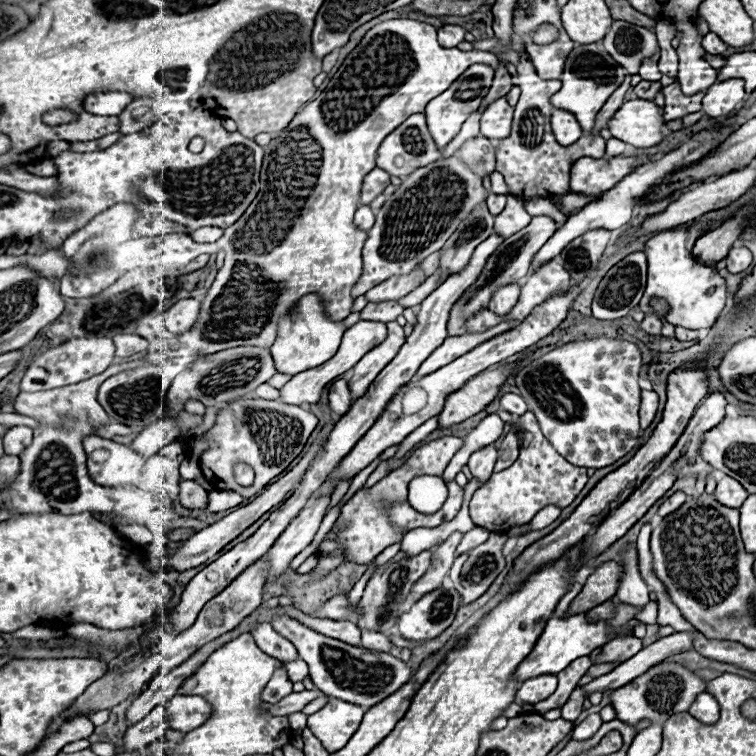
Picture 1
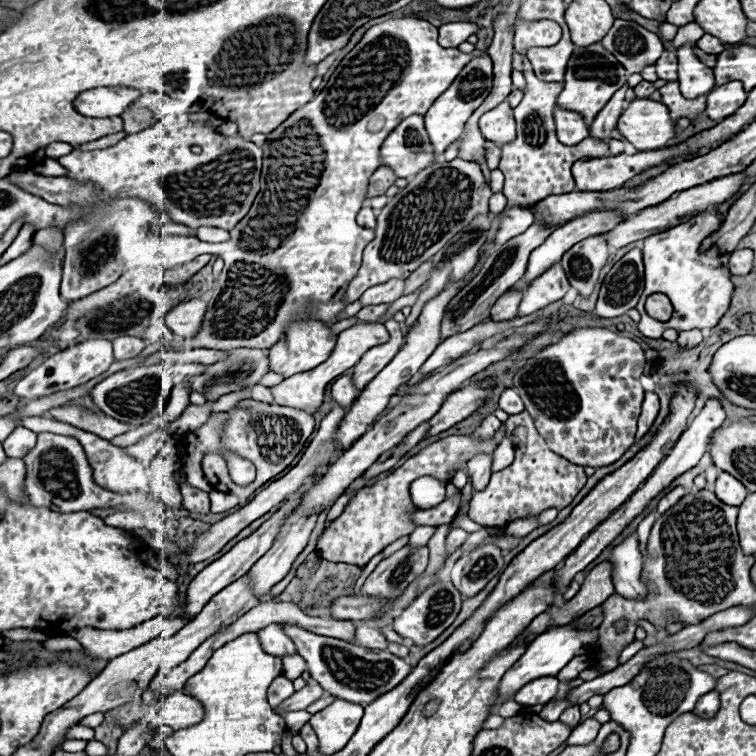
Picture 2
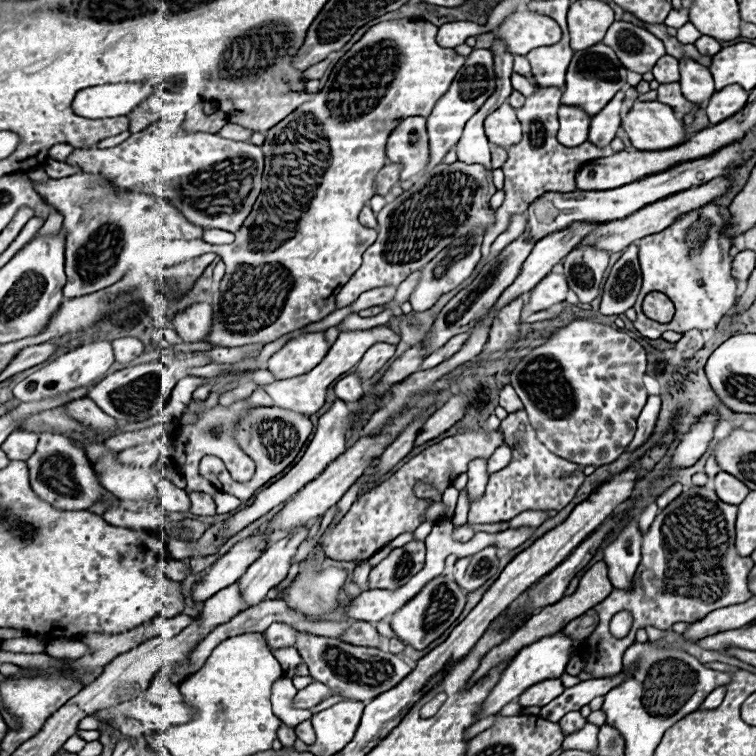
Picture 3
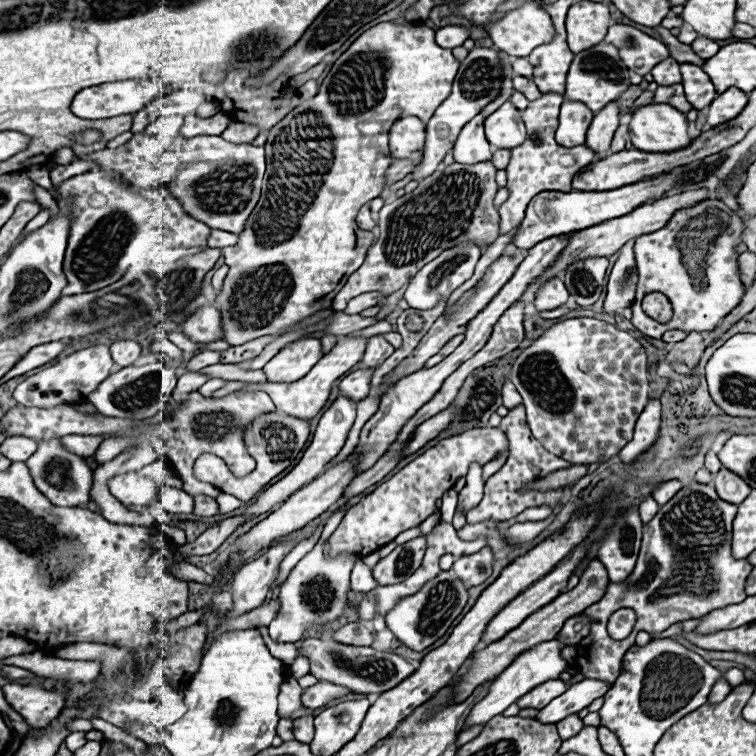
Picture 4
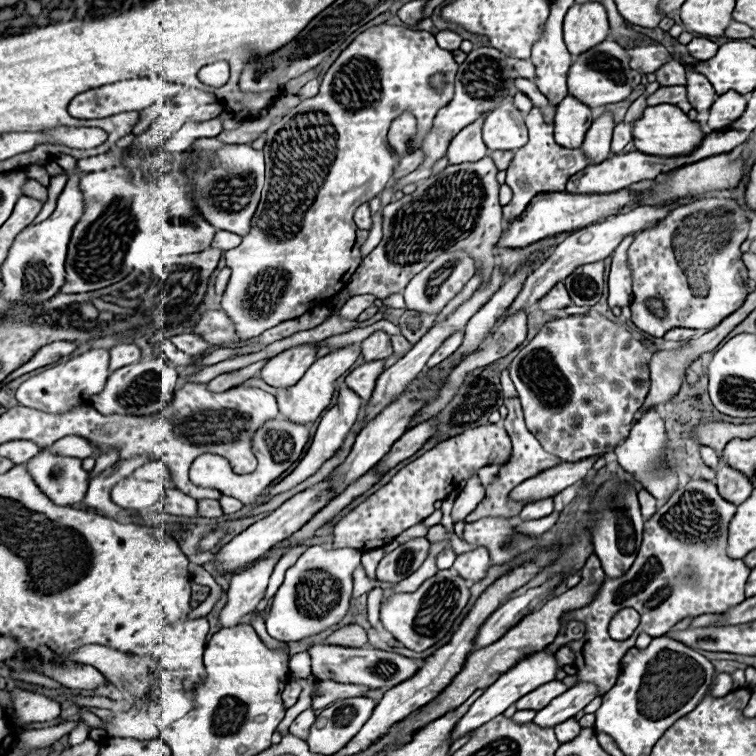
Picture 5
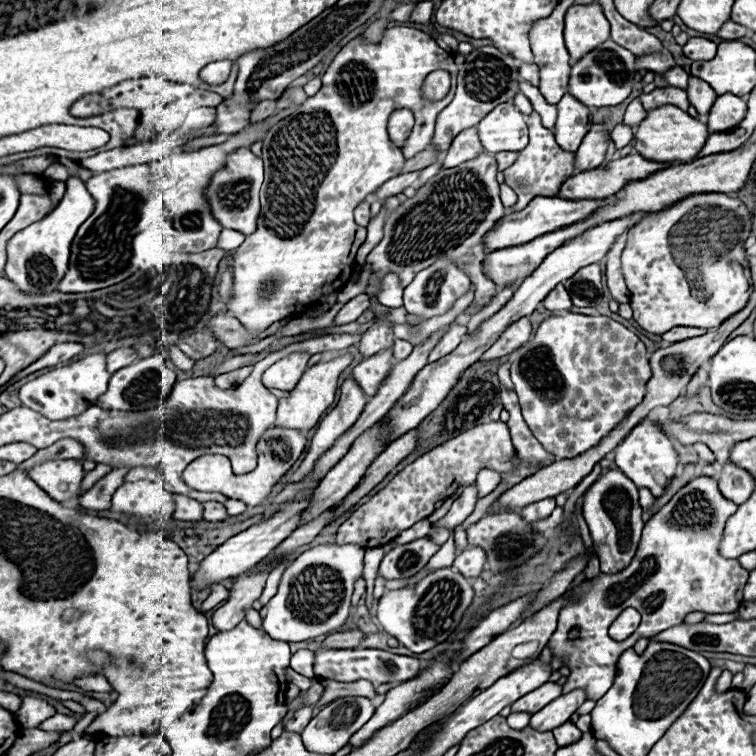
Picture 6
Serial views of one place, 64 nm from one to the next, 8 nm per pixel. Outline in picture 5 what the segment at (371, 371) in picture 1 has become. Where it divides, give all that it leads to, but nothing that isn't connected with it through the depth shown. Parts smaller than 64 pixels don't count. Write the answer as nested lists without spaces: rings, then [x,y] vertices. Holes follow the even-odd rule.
[[[374,332],[362,342],[364,362],[382,360],[382,358],[388,358],[390,354],[392,354],[392,346],[390,346],[390,336],[386,332]]]

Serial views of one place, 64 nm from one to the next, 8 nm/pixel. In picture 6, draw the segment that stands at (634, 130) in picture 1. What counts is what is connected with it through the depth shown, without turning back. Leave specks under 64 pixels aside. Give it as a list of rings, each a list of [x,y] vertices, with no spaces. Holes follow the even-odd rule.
[[[660,106],[654,110],[648,110],[646,118],[638,124],[636,130],[636,144],[634,148],[638,154],[646,158],[654,158],[656,162],[692,162],[698,154],[698,150],[704,146],[706,138],[710,136],[706,124],[702,124],[696,118],[690,118],[684,110],[676,106]]]

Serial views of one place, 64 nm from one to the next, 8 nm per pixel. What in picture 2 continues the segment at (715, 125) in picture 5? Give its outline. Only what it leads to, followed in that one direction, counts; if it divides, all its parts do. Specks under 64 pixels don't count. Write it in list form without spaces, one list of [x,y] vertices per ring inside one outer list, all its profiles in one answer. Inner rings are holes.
[[[734,80],[724,86],[714,86],[706,96],[706,114],[712,120],[722,120],[734,114],[742,104],[746,102],[746,92],[742,88],[742,82]]]

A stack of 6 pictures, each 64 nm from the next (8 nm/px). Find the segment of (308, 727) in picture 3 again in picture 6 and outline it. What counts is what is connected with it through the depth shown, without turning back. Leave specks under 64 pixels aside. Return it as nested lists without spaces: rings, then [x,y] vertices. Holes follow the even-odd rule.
[[[304,706],[304,710],[298,710],[298,712],[294,714],[294,718],[286,724],[286,730],[300,734],[300,732],[308,726],[310,718],[312,718],[312,706]]]

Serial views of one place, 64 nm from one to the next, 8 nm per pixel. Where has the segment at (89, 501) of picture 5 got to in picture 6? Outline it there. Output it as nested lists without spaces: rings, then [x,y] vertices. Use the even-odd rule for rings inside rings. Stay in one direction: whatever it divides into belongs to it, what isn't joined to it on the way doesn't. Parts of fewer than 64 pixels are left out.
[[[114,468],[112,472],[108,472],[106,476],[102,476],[78,502],[82,508],[88,508],[88,510],[110,510],[112,504],[110,504],[110,498],[114,494],[114,490],[122,484],[124,476],[130,472],[130,468]]]

